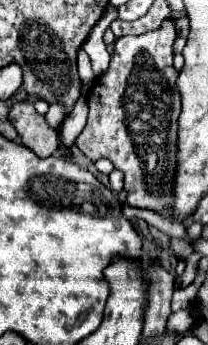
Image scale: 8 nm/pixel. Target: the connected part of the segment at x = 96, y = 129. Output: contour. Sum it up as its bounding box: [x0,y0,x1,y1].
[77,18,181,218]

